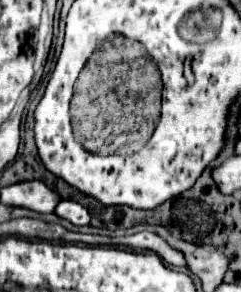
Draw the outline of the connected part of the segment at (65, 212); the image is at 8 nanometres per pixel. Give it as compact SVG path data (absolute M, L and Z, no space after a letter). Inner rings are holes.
M70 199L58 203L56 215L68 219L68 221L74 223L74 225L88 225L88 209L82 207L82 205L76 203L76 201L70 201Z

